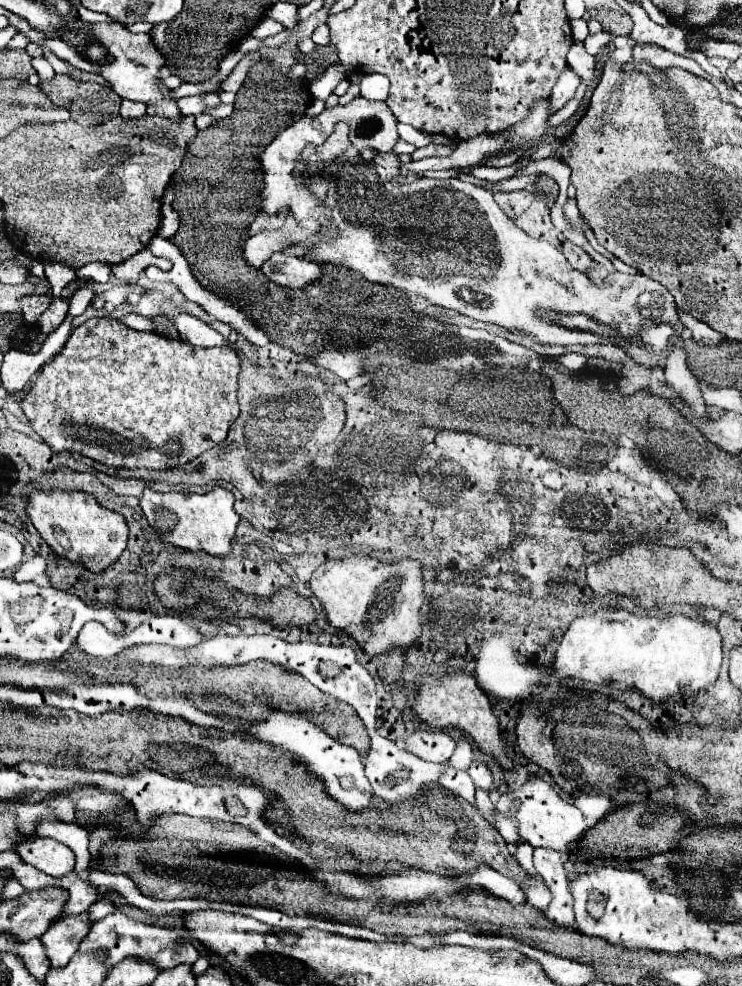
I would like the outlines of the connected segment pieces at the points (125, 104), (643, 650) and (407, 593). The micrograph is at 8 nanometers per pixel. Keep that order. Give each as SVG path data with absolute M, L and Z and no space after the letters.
M123 99L119 114L124 118L140 117L140 115L146 115L146 105L144 103L132 103L130 100Z
M682 613L666 615L662 619L636 617L636 627L568 627L552 663L556 675L566 681L566 677L584 679L590 683L614 681L620 689L636 687L652 701L682 701L684 697L706 689L716 681L722 663L722 637L716 625L692 619Z
M366 555L330 559L318 567L310 585L322 601L330 625L350 633L368 655L380 655L392 647L410 647L422 633L426 581L418 559L396 563L382 563Z

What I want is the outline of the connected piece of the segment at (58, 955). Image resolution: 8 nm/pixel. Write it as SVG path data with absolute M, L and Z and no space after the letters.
M88 913L68 915L52 923L52 927L40 937L52 967L62 967L78 951L82 939L88 935L92 921Z

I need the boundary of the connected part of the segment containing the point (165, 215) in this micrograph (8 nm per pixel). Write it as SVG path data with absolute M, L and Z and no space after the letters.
M164 205L162 207L162 219L160 219L160 229L158 229L158 235L162 239L172 239L176 235L180 227L180 215L174 207L170 205Z

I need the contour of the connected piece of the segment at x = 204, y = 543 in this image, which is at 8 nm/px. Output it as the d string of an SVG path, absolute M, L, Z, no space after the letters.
M216 487L208 493L198 495L198 493L178 493L178 491L160 493L152 489L144 489L140 507L150 527L158 533L158 537L164 543L172 543L188 551L206 551L216 557L230 553L230 541L240 521L240 515L234 511L232 491L224 487Z

